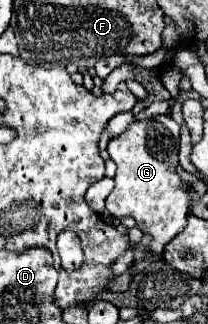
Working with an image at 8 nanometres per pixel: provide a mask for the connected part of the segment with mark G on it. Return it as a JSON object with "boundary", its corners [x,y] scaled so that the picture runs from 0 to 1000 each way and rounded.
{"boundary":[[[779,352],[731,377],[654,370],[596,414],[519,438],[519,475],[558,500],[567,525],[548,543],[548,580],[510,611],[510,648],[567,679],[635,667],[673,710],[731,722],[740,741],[721,772],[740,784],[779,784],[788,759],[894,704],[913,654],[923,593],[913,580],[885,580],[885,556],[846,531],[856,457],[865,389],[808,352]]]}

